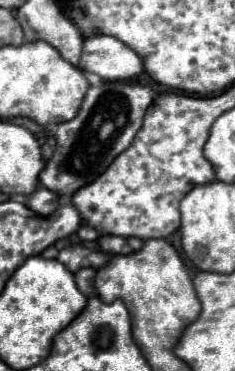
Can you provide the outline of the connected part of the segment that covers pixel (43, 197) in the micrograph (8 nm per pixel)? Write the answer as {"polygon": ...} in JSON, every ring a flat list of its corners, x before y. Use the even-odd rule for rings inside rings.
{"polygon":[[41,186,41,188,35,190,25,202,29,202,29,208,35,210,37,214,49,216,49,214,57,208,59,196,55,196,55,192,51,192,49,188,43,188,43,186]]}

